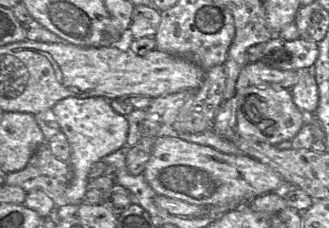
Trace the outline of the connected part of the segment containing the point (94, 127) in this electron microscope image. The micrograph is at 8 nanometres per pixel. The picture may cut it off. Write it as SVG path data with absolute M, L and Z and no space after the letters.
M67 97L58 101L51 110L56 116L61 132L70 144L69 164L72 169L72 179L64 193L64 202L80 204L86 195L90 181L88 173L92 165L126 145L128 120L125 116L115 112L110 101L104 97Z

